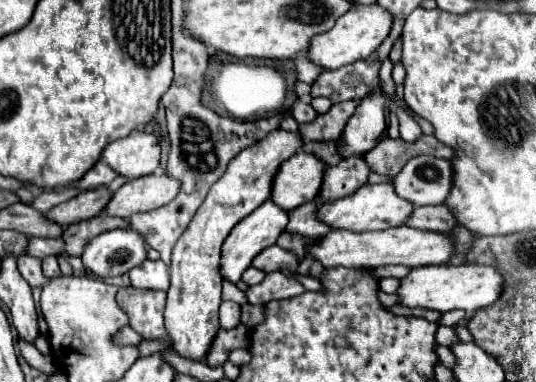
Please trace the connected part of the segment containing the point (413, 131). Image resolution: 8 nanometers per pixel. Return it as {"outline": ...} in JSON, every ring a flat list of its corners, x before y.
{"outline":[[396,110,398,112,398,118,400,118,400,138,404,138,404,142,414,142,422,136,422,130,420,126,404,112,404,110]]}

